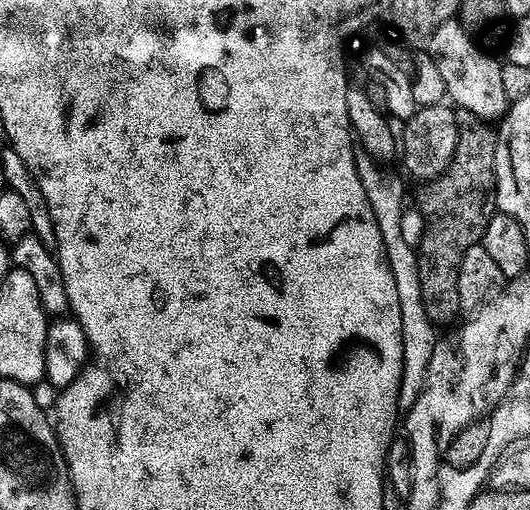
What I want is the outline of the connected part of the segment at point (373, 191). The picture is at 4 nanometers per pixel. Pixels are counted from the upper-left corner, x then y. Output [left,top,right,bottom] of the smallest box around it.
[364,180,438,413]

